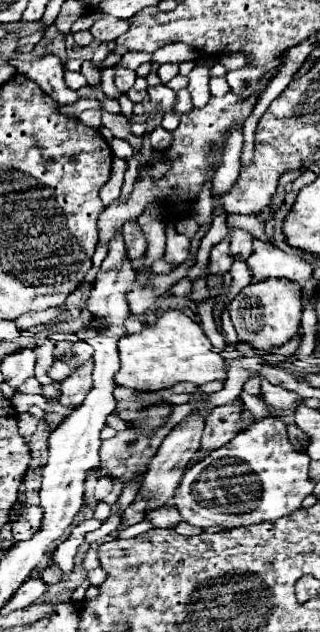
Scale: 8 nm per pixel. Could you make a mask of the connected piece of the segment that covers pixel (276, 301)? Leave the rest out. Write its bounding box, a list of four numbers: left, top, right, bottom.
[229,278,303,352]

